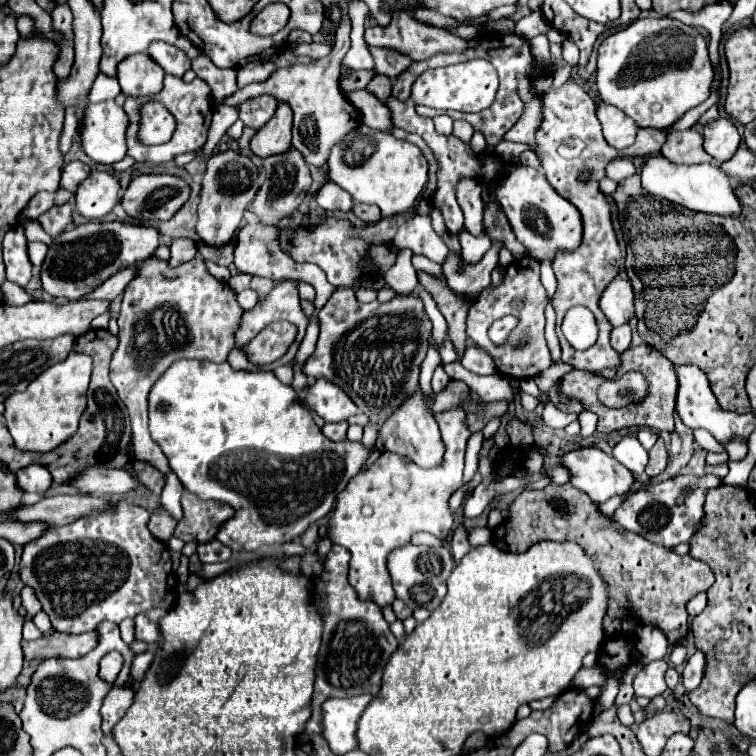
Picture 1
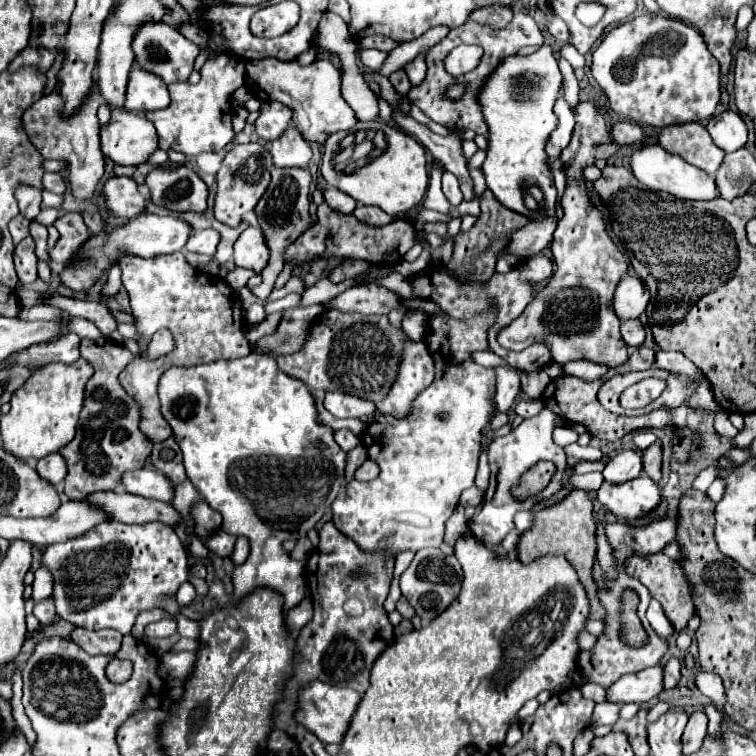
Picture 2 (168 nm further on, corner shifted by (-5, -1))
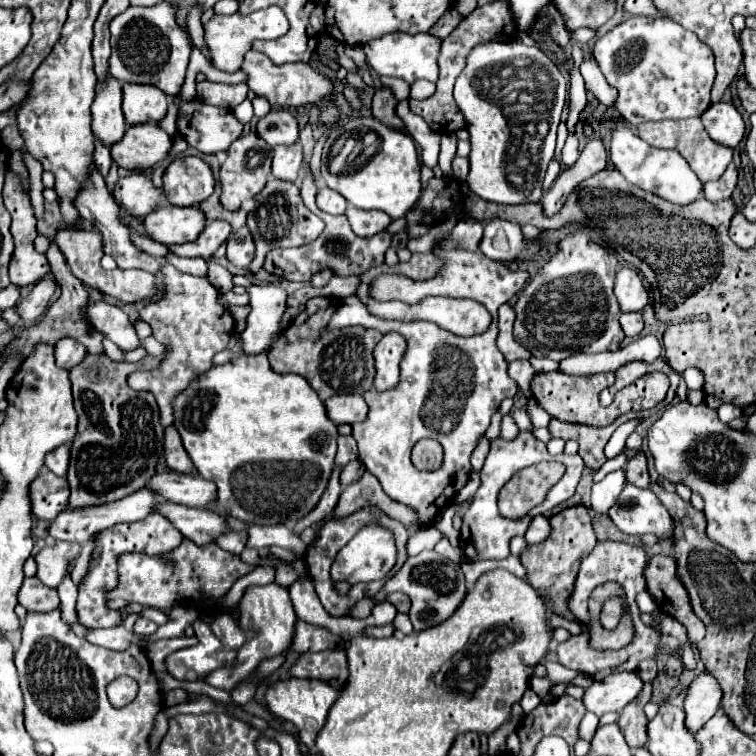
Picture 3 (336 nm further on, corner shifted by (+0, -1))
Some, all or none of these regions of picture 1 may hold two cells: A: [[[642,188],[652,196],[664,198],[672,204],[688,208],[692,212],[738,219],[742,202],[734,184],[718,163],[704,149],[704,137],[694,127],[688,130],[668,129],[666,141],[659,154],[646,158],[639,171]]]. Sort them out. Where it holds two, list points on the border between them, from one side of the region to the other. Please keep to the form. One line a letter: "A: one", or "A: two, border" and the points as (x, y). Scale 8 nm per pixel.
A: two, border (660, 153), (672, 163), (677, 164), (712, 161)

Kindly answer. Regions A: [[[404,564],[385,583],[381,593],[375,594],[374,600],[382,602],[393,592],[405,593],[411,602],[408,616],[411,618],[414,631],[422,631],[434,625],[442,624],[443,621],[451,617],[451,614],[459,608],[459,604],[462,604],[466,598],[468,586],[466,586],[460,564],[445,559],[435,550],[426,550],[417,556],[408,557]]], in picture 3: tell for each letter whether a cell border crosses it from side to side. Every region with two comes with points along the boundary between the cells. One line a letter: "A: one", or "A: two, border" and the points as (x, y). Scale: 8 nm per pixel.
A: one

